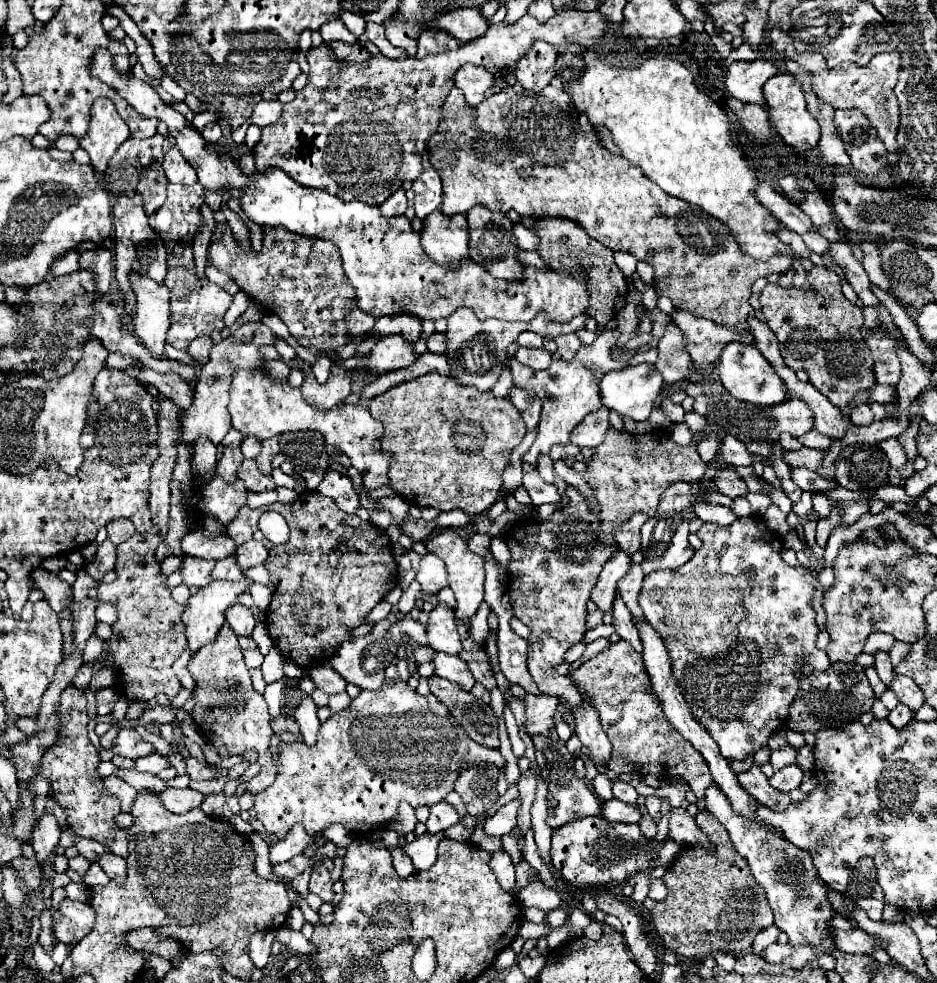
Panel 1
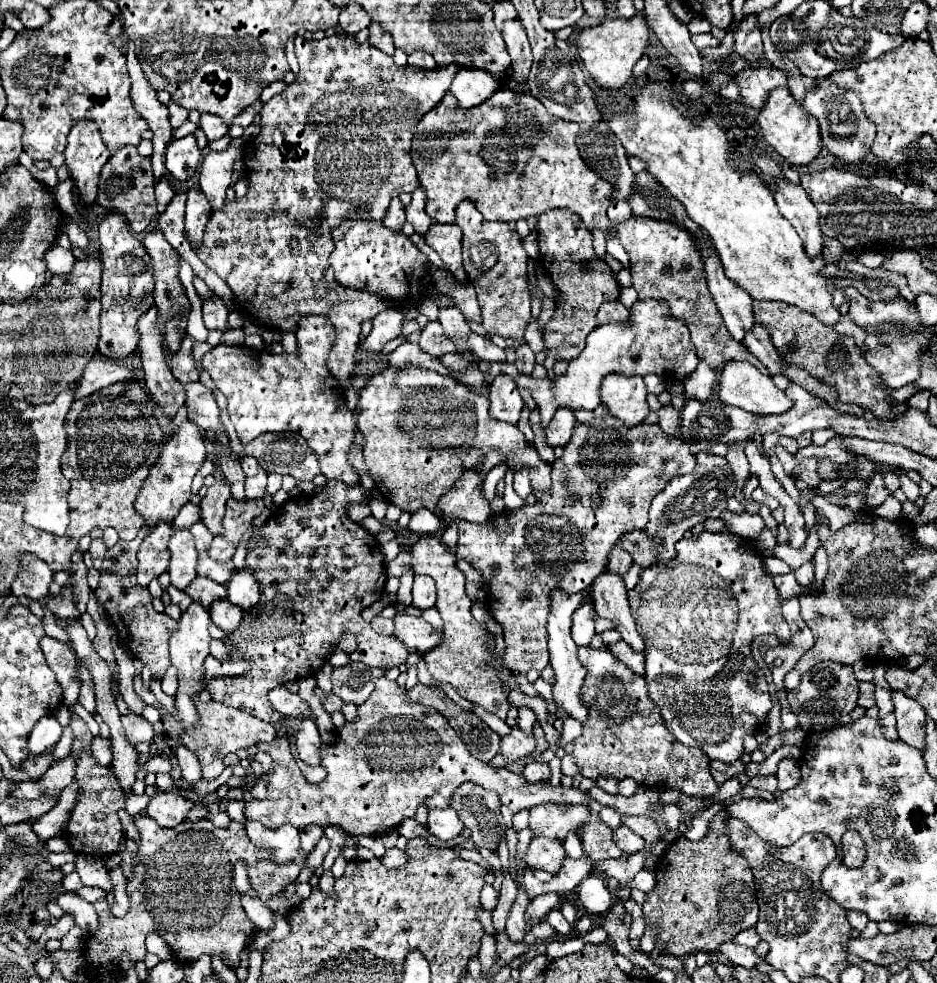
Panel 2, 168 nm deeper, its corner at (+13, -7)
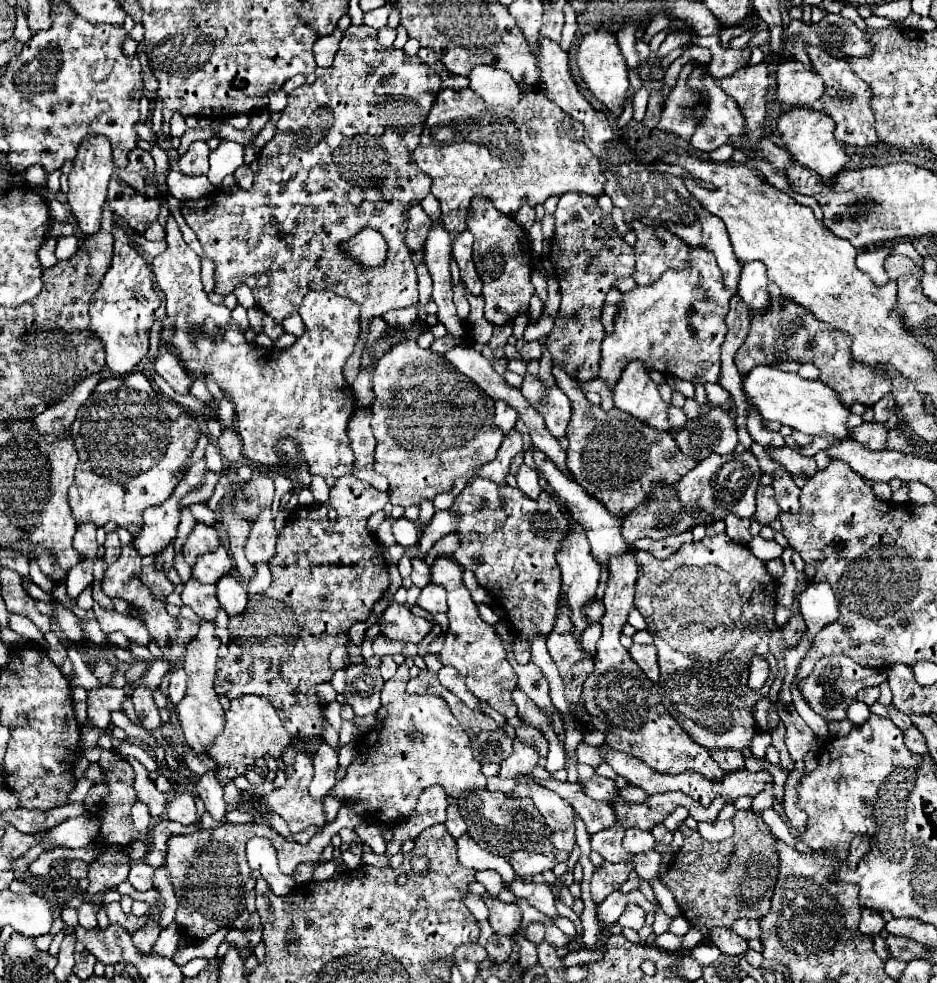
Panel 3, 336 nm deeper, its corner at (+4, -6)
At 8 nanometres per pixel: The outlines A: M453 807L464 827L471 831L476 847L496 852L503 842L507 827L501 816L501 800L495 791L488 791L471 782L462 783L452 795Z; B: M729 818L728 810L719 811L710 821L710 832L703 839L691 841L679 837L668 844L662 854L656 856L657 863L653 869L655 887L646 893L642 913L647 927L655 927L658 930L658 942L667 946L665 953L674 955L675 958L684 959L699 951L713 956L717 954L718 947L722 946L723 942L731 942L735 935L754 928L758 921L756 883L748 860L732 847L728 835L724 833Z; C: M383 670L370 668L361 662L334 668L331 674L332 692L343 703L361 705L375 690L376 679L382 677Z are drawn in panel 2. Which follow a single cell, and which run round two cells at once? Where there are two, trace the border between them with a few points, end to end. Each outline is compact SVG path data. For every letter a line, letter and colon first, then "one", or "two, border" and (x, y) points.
A: one
B: one
C: one

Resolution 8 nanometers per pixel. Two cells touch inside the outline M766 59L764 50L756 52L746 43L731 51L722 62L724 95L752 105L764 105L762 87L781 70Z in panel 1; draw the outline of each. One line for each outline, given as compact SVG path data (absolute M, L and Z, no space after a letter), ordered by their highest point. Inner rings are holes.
M743 43L740 48L730 52L729 56L727 56L727 58L723 60L722 66L724 66L724 68L727 68L727 66L729 66L729 64L732 64L732 62L742 60L757 60L757 58L761 58L763 56L765 56L764 50L756 52L755 50L752 50L752 48L749 48L746 43Z
M763 56L757 60L735 61L724 68L724 95L752 105L764 105L762 87L771 76L781 70L780 66L776 67L766 59Z

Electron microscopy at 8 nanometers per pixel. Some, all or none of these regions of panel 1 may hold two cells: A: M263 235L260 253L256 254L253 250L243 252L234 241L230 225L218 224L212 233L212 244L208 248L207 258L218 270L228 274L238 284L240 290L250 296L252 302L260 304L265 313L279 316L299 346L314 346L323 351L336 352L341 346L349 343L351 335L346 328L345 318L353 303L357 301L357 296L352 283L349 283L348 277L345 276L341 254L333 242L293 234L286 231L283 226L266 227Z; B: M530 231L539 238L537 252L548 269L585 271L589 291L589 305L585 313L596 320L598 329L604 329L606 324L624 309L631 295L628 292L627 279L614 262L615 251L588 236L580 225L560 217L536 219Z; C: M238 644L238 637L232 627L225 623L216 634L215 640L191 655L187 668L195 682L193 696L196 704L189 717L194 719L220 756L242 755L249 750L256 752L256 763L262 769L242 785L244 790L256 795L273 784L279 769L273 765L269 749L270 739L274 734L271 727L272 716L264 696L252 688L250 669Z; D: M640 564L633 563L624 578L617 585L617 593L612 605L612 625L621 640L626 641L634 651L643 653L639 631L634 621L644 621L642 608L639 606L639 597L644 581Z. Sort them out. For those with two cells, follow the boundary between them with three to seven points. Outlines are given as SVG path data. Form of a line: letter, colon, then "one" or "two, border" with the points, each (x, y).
A: one
B: one
C: one
D: two, border (617, 593), (630, 612), (633, 621)

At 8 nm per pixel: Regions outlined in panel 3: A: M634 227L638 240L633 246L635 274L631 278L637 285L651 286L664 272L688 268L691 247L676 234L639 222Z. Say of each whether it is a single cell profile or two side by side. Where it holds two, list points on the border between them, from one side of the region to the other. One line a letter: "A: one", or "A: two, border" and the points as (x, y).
A: one

